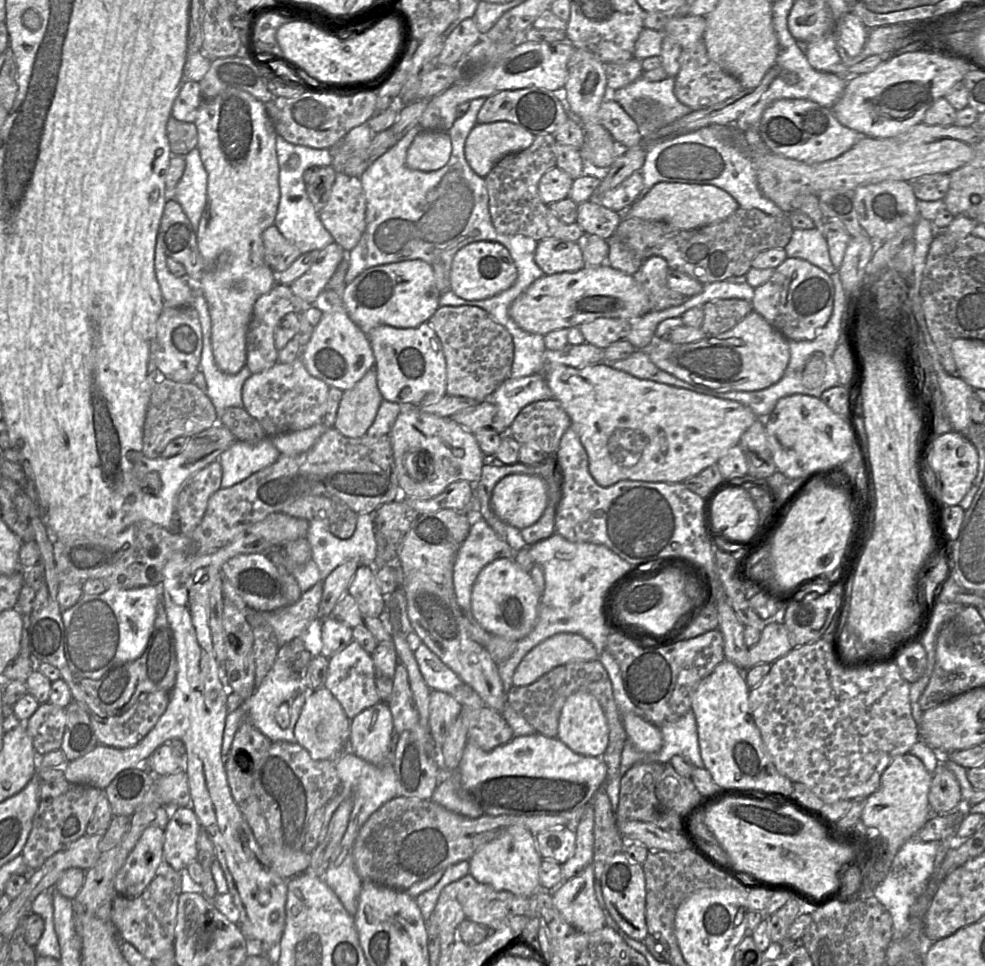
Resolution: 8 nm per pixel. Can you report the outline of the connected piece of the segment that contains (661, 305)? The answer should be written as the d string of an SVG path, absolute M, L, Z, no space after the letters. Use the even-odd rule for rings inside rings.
M660 256L644 260L633 278L645 291L651 311L660 311L682 304L686 297L667 286L669 267Z

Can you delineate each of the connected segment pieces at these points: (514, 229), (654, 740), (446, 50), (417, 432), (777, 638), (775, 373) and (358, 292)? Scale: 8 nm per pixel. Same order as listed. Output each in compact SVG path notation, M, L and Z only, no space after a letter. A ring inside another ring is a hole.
M553 134L537 135L531 146L504 156L484 177L489 196L489 213L497 232L508 235L520 234L537 242L551 237L573 242L581 241L585 233L580 226L575 222L561 222L538 193L541 176L556 166L556 144Z
M627 713L621 717L627 740L639 751L658 752L662 747L660 729L643 717Z
M473 17L463 20L445 38L437 65L455 65L482 36Z
M401 405L401 411L390 431L397 479L402 495L418 499L431 499L441 494L448 485L459 480L478 483L482 475L484 453L481 451L474 433L466 430L451 417L443 417L424 412L420 405ZM409 452L427 452L432 463L432 474L419 481L412 478L406 468Z
M779 623L768 624L762 630L759 642L748 651L746 670L759 664L772 664L792 649L786 626Z
M751 311L730 330L696 342L675 344L654 335L654 340L645 351L661 370L691 385L703 385L718 392L766 389L782 378L790 360L789 340L755 311Z
M420 259L371 267L341 290L346 312L366 334L381 325L415 328L428 322L439 307L440 296L432 265Z

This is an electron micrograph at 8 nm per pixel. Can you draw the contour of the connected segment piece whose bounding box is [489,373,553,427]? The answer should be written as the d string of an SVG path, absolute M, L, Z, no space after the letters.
M541 373L521 378L508 377L492 393L490 401L498 408L499 416L510 427L519 412L528 404L553 399L553 393Z

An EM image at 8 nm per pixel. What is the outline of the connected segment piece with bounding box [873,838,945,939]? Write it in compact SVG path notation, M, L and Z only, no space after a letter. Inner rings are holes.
M911 838L898 850L886 877L873 891L873 895L888 910L892 917L892 938L900 939L908 931L910 908L922 894L928 881L935 873L937 852L944 847L944 840L923 842L919 839Z

